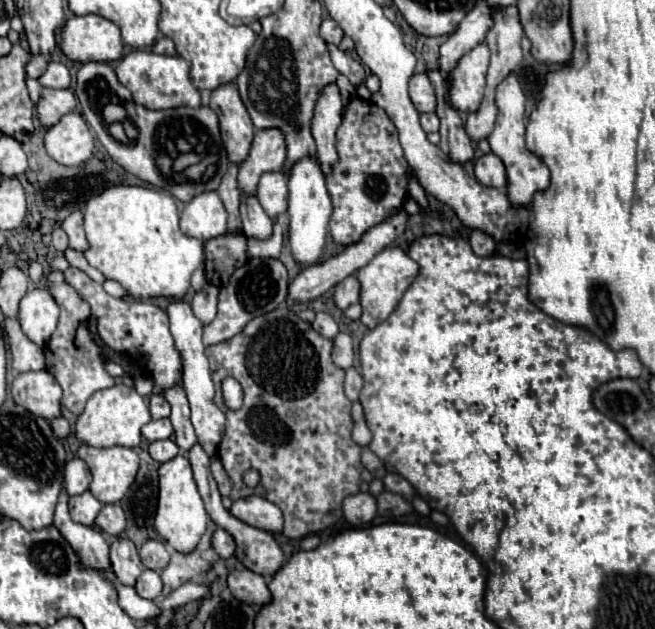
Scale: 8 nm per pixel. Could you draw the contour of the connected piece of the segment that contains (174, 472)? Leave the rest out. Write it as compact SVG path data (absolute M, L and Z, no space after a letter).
M178 454L176 458L164 462L158 474L160 474L160 494L158 494L158 510L156 510L154 528L168 542L168 546L172 546L174 550L182 554L190 554L198 546L208 524L208 514L198 494L196 482L192 478L190 462L186 456Z

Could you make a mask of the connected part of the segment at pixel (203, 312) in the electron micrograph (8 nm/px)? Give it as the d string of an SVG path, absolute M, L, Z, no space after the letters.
M206 284L204 290L194 294L192 312L196 314L196 318L200 318L202 324L208 324L212 322L212 318L216 318L216 304L218 304L218 288Z

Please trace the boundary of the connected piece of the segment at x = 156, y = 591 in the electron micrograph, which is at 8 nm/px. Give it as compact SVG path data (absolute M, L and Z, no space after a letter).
M144 570L136 582L136 592L142 596L142 598L148 598L148 600L156 600L162 596L162 580L160 580L160 574L156 570Z

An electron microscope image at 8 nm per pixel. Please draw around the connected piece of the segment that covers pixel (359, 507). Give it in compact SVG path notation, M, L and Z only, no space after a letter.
M368 492L352 494L344 500L344 518L352 526L364 526L376 516L376 498Z

